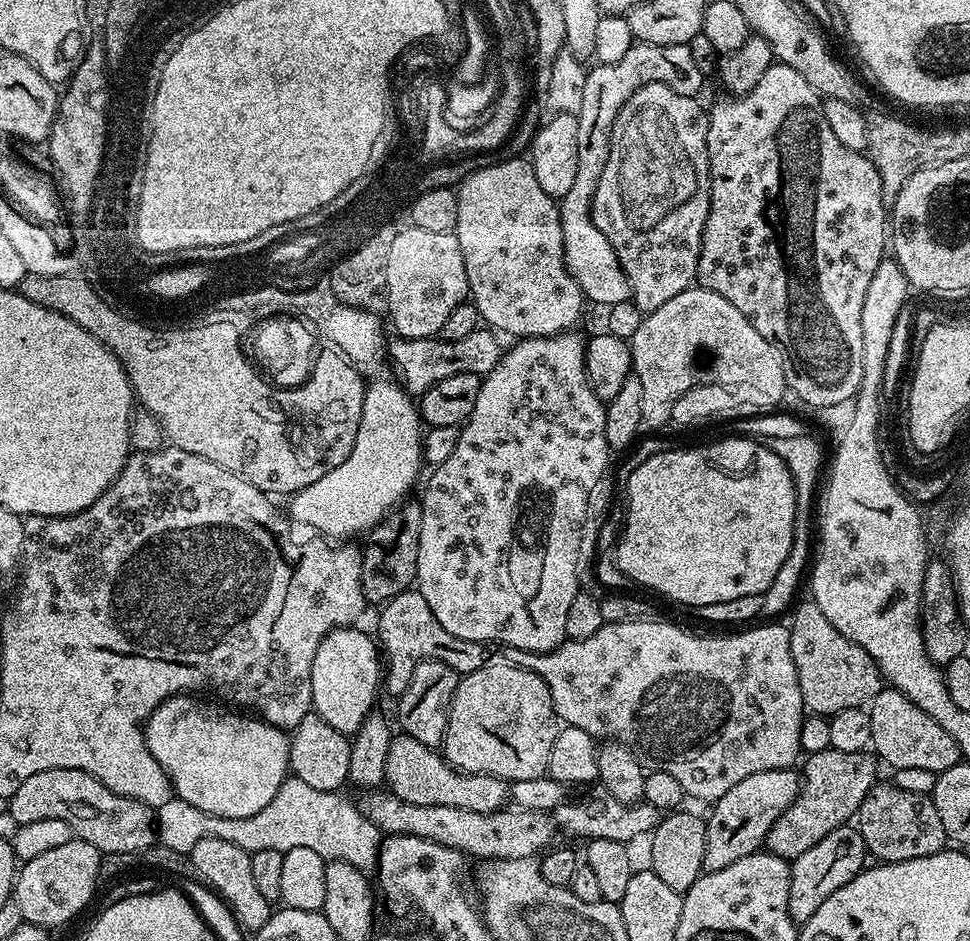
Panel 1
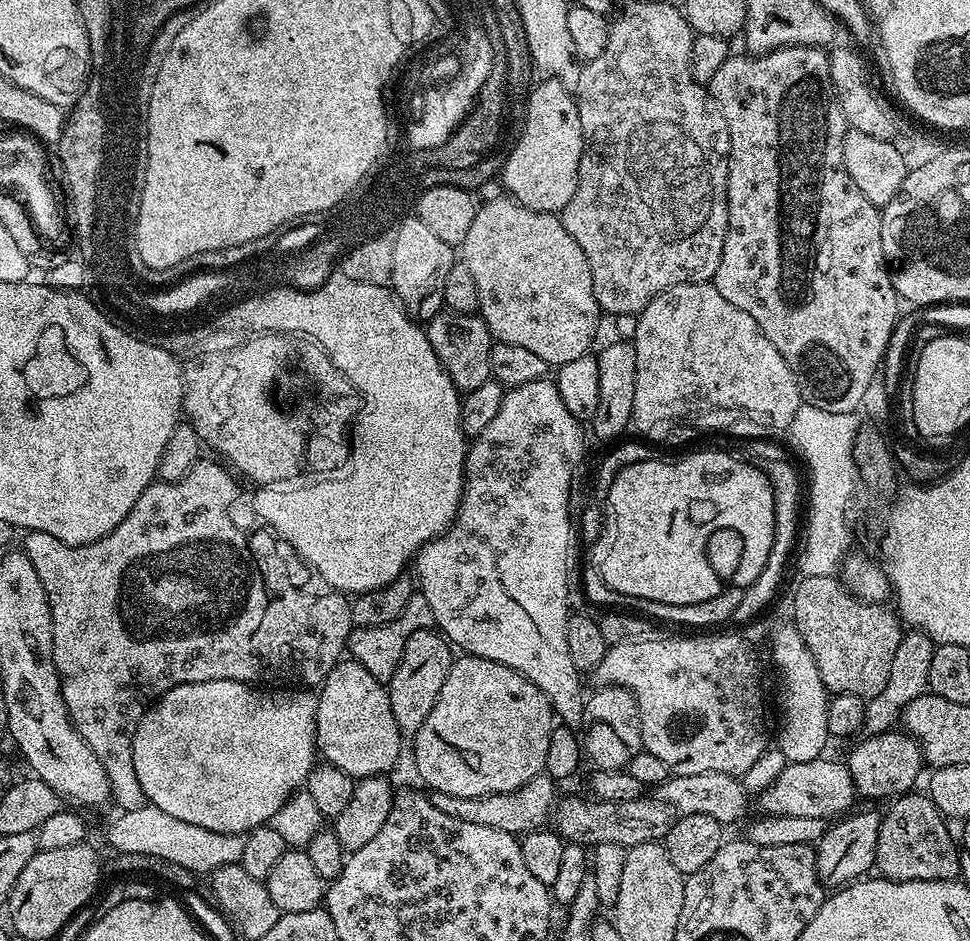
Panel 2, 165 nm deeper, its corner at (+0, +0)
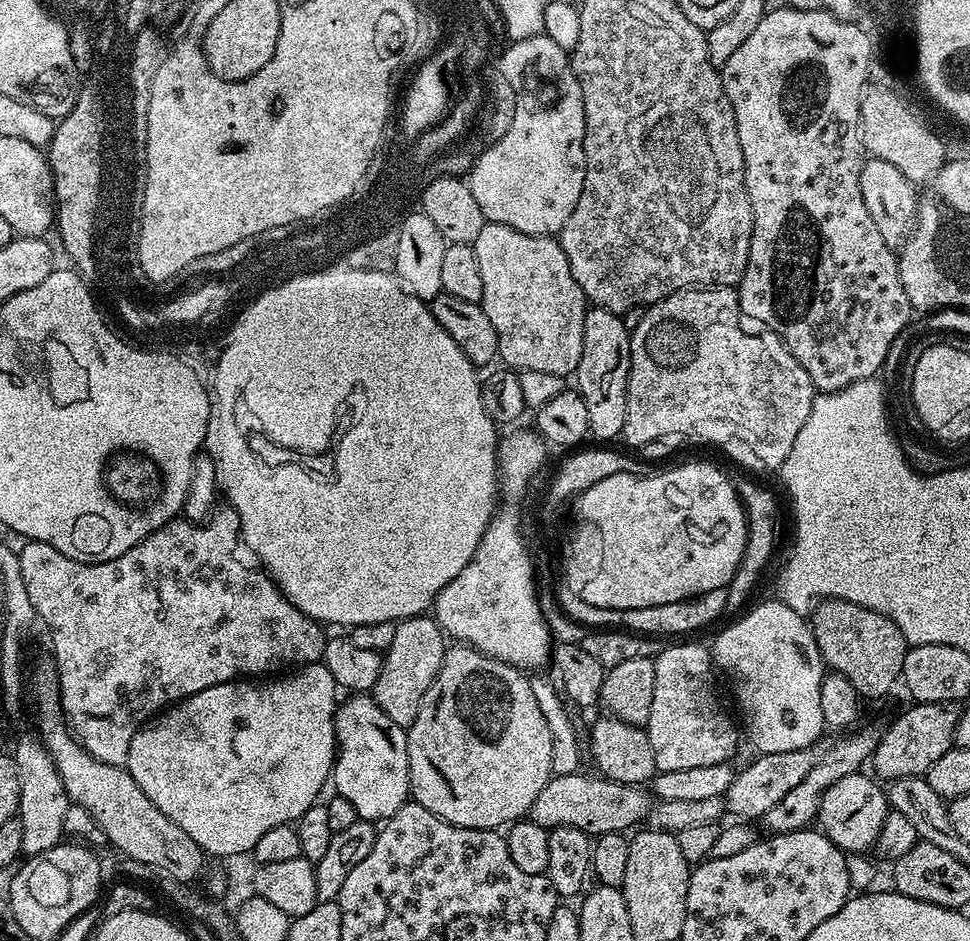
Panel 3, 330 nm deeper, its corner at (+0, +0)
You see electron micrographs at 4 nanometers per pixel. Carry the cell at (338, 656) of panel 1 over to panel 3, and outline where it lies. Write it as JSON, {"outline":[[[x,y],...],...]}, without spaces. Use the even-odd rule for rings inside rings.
{"outline":[[[352,694],[349,700],[336,709],[336,746],[338,755],[332,765],[331,783],[336,783],[335,795],[354,806],[357,817],[362,820],[383,822],[391,818],[402,805],[409,803],[408,786],[408,733],[402,726],[390,722],[386,714],[368,694]]]}

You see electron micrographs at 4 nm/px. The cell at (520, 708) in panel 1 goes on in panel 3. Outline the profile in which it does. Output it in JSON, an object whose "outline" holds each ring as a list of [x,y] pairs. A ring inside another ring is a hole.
{"outline":[[[452,647],[445,651],[442,666],[438,670],[436,680],[430,686],[430,690],[426,690],[426,694],[422,694],[422,706],[418,706],[418,718],[414,718],[414,722],[406,730],[408,733],[408,786],[410,796],[415,803],[426,806],[426,810],[430,810],[430,814],[438,814],[438,818],[442,818],[454,826],[500,830],[521,818],[527,817],[532,811],[538,794],[542,794],[542,786],[546,786],[546,782],[553,777],[552,767],[550,766],[552,739],[550,738],[550,726],[548,725],[549,717],[544,716],[544,708],[540,705],[540,700],[536,697],[531,682],[524,677],[527,675],[521,669],[516,668],[513,664],[504,664],[500,660],[490,658],[486,654],[482,654],[477,648]]]}

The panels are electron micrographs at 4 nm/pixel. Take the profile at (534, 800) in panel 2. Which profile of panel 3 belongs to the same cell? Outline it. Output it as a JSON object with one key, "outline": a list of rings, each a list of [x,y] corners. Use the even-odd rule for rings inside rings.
{"outline":[[[580,772],[553,776],[542,786],[542,794],[534,802],[530,818],[538,826],[547,828],[561,828],[574,826],[578,830],[588,833],[595,838],[611,832],[627,833],[628,828],[635,829],[636,823],[647,821],[648,811],[654,800],[649,789],[634,784],[619,784],[613,780],[605,780],[599,775],[584,776]]]}

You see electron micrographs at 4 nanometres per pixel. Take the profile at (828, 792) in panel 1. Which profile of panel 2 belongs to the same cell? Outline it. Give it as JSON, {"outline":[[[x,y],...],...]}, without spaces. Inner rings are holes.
{"outline":[[[900,730],[883,732],[877,736],[865,735],[863,739],[861,744],[853,746],[852,753],[846,757],[848,773],[856,784],[857,793],[861,797],[873,796],[876,800],[884,801],[911,793],[920,776],[920,768],[925,767],[924,756],[916,741]]]}

